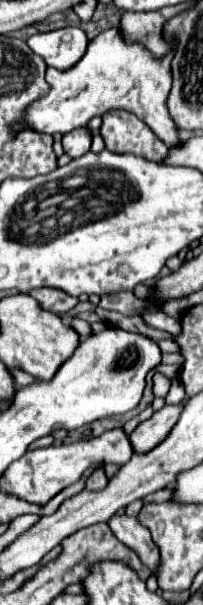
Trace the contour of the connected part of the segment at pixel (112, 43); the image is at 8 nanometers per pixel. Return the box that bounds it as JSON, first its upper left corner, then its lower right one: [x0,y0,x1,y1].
[17,28,179,146]

